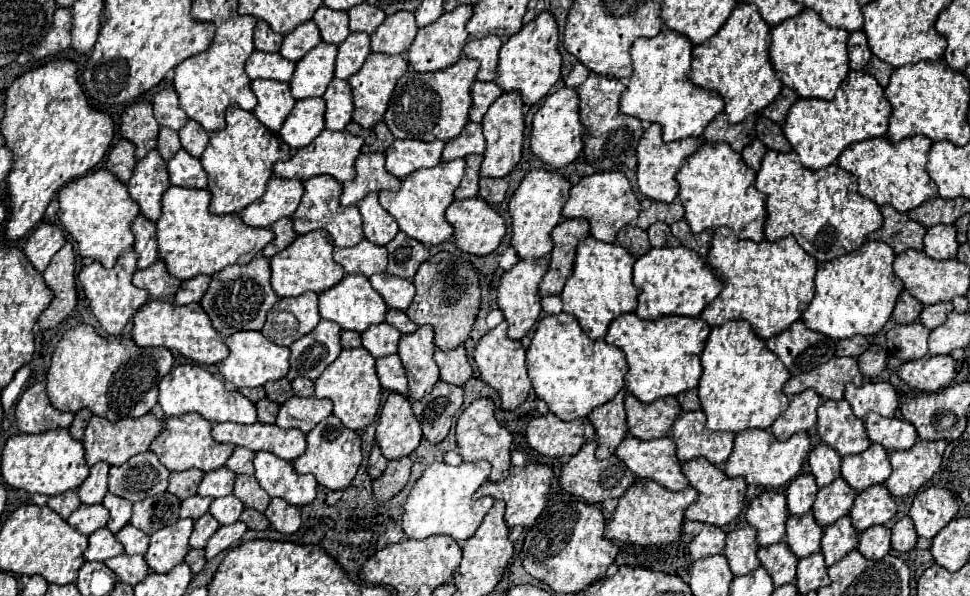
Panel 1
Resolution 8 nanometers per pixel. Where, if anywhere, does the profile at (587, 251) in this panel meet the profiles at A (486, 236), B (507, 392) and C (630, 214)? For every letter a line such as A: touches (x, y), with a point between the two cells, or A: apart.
A: apart
B: apart
C: touches (600, 240)

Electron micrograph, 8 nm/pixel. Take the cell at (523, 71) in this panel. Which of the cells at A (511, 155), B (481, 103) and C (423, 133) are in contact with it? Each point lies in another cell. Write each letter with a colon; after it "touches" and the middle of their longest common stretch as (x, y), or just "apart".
A: touches (518, 93)
B: touches (498, 86)
C: apart

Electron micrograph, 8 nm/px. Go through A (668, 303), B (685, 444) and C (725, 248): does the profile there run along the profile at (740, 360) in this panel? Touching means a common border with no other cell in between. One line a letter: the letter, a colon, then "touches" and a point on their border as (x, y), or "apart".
A: apart
B: touches (711, 429)
C: touches (748, 325)

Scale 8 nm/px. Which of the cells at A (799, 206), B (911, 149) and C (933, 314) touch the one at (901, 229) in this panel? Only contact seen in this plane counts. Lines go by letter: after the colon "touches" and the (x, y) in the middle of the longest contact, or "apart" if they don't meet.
A: touches (880, 226)
B: touches (894, 208)
C: apart

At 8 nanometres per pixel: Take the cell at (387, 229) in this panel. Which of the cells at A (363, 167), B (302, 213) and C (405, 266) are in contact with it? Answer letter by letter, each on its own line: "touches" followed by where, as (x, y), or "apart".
A: touches (365, 195)
B: touches (361, 221)
C: touches (391, 239)

